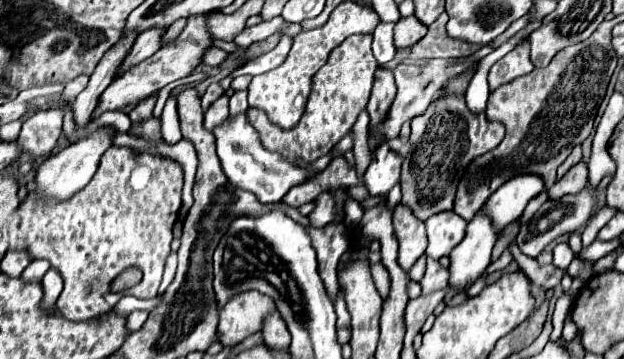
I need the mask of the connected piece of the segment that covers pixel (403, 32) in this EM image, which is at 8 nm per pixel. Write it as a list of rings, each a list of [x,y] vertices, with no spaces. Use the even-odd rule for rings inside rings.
[[[407,16],[407,18],[401,18],[397,24],[395,24],[395,46],[397,48],[407,48],[407,46],[413,46],[417,40],[421,40],[423,36],[427,34],[427,26],[415,16]]]

